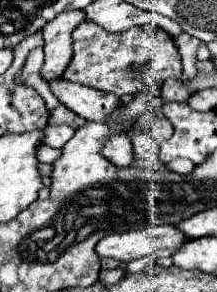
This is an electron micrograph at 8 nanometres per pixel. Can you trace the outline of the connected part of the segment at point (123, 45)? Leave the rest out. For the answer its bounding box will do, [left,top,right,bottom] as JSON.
[70,22,182,96]

